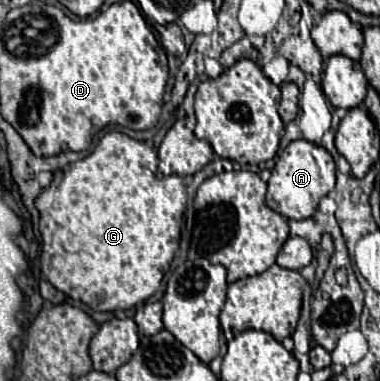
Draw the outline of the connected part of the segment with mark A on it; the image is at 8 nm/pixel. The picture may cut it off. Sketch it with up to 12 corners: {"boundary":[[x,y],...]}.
{"boundary":[[297,139],[277,157],[265,204],[309,219],[335,187],[321,145]]}

